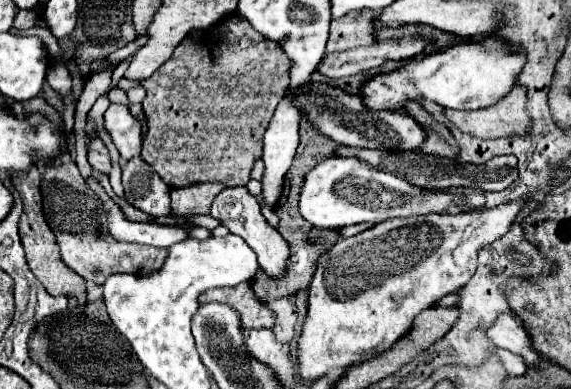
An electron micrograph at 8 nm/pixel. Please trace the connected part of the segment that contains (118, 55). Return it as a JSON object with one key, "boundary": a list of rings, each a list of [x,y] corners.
{"boundary":[[[141,36],[139,40],[131,42],[131,44],[129,44],[129,46],[125,46],[125,48],[119,48],[115,54],[111,54],[111,56],[109,56],[109,62],[111,62],[111,66],[113,66],[113,64],[117,64],[117,62],[121,62],[125,56],[133,54],[133,52],[135,52],[135,50],[137,50],[137,48],[139,48],[139,46],[145,42],[145,40],[147,40],[147,36]]]}

